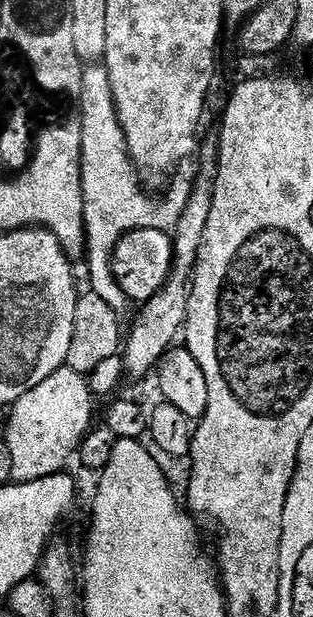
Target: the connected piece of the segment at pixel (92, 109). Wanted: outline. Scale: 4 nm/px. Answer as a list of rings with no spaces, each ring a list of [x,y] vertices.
[[[94,61],[85,67],[83,73],[83,85],[79,92],[81,99],[81,180],[83,181],[83,221],[85,222],[85,255],[89,259],[89,283],[92,294],[103,297],[103,301],[114,305],[126,302],[125,293],[117,283],[113,275],[113,250],[125,232],[135,229],[159,229],[160,231],[172,232],[176,228],[179,217],[183,217],[183,209],[187,209],[187,201],[191,197],[194,176],[178,170],[168,180],[169,188],[165,191],[162,199],[152,199],[141,188],[143,182],[133,158],[129,156],[129,150],[125,147],[125,134],[117,120],[117,110],[113,104],[111,93],[111,81],[105,68],[104,62]]]

